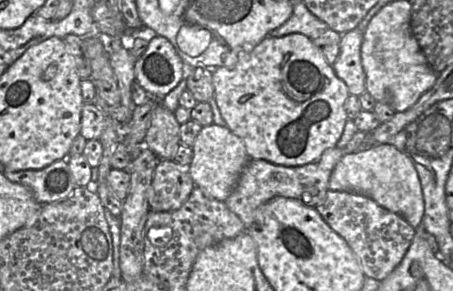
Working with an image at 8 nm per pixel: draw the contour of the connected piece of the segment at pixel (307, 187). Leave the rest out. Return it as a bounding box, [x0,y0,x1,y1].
[224,147,345,231]

